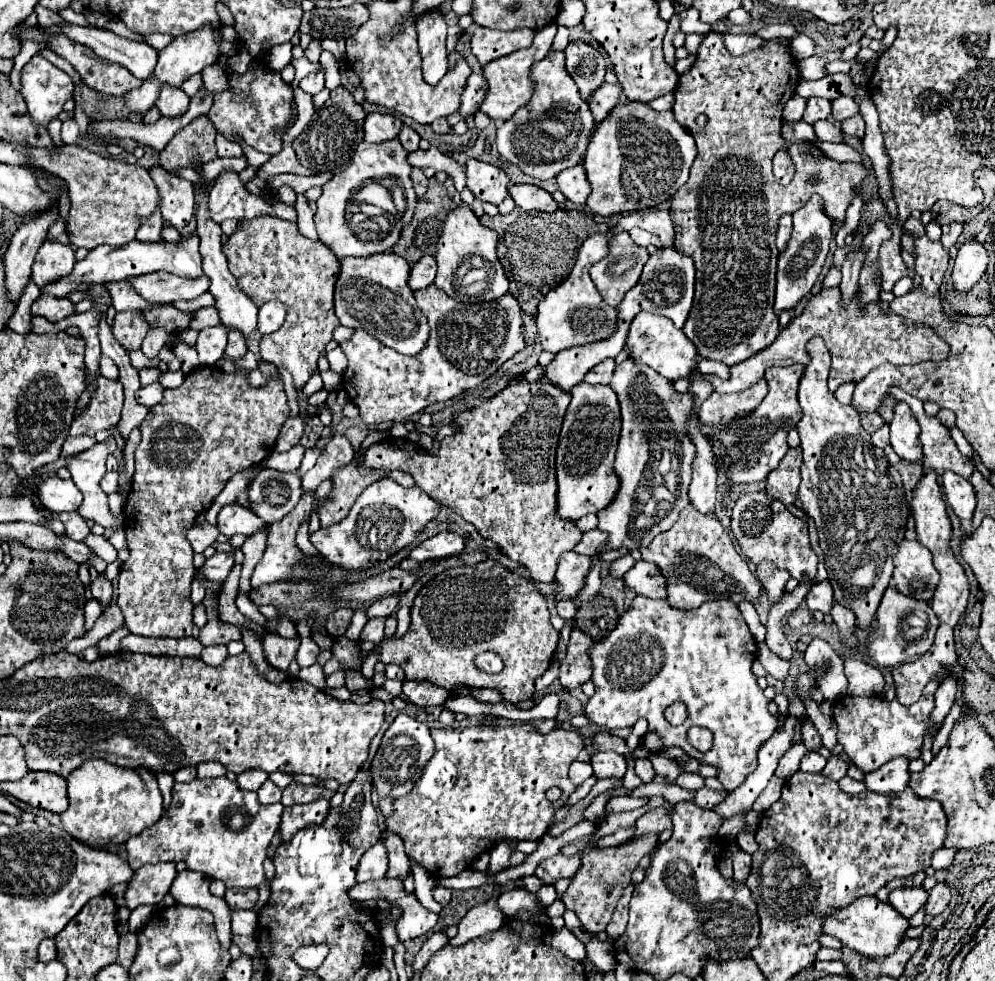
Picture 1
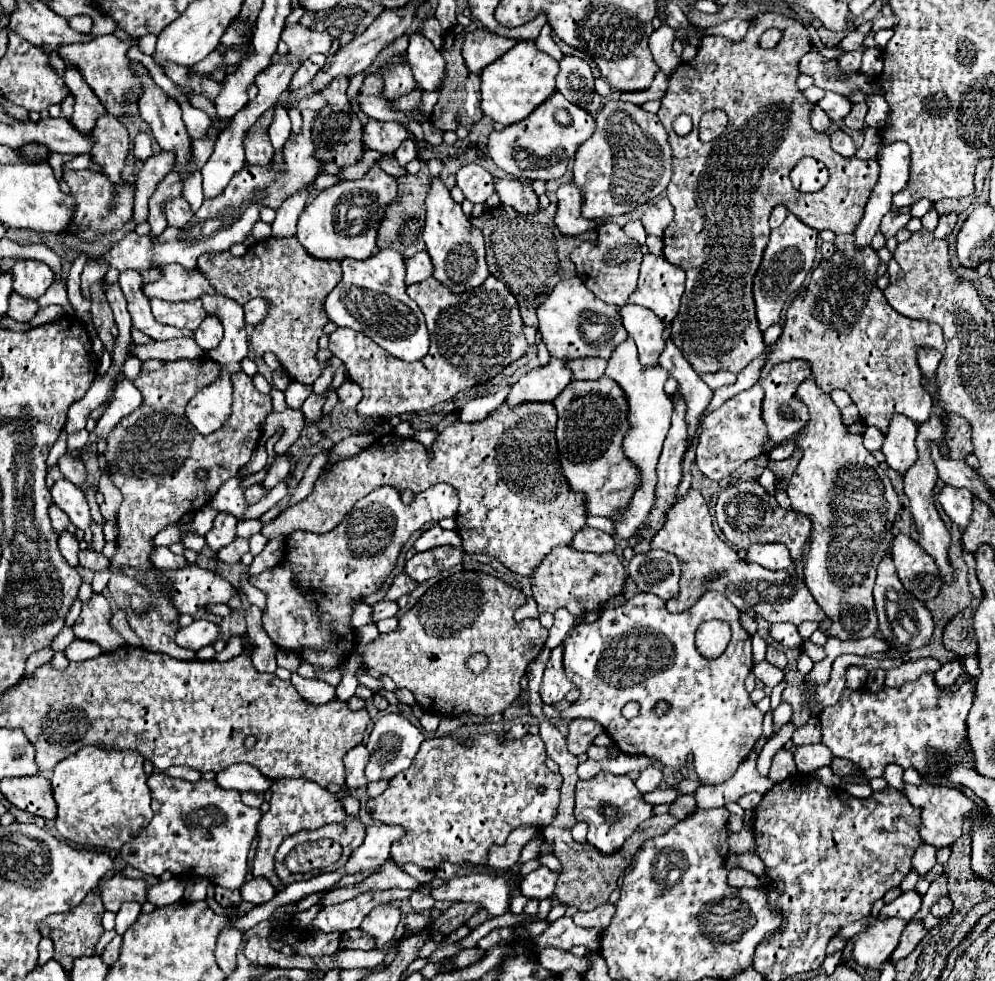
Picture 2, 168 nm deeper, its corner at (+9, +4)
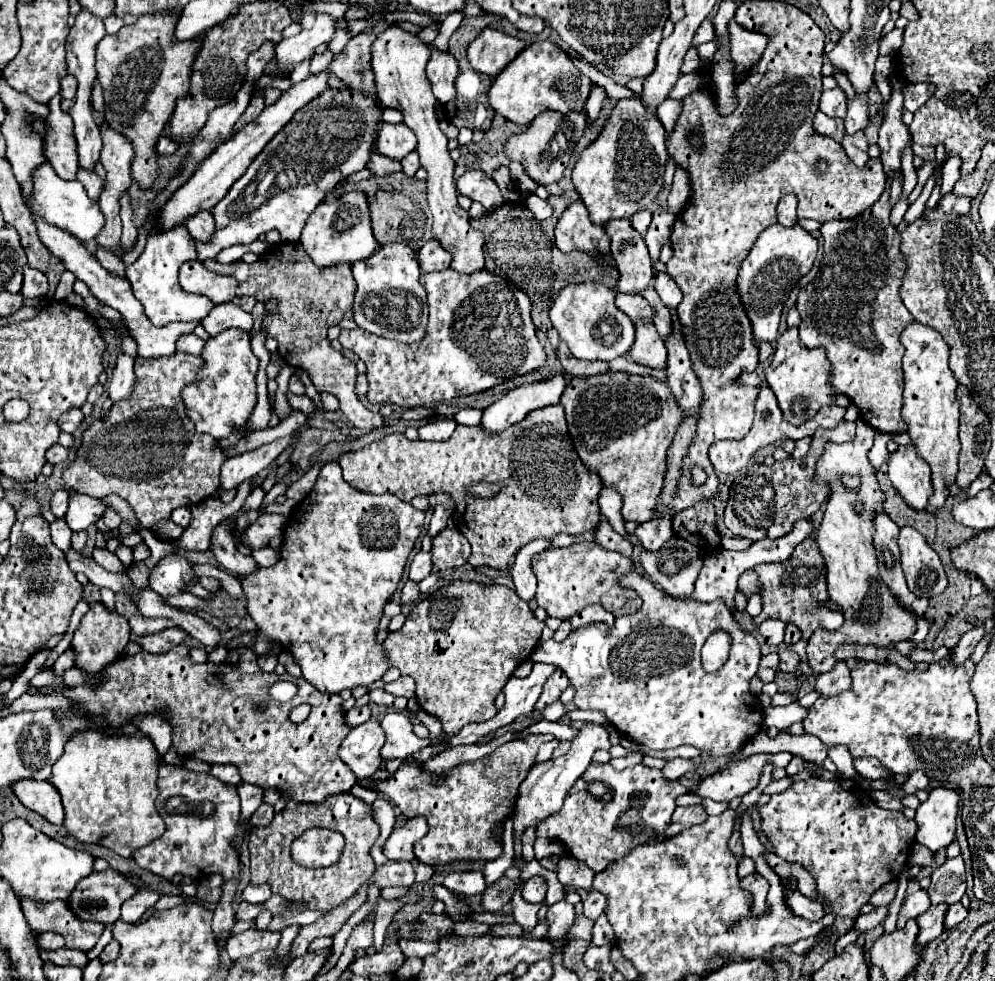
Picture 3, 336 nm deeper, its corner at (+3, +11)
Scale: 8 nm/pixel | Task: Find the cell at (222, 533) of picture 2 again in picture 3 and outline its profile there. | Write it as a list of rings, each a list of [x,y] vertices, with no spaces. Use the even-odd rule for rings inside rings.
[[[223,520],[211,538],[211,552],[217,556],[219,564],[233,576],[245,578],[253,572],[259,570],[259,564],[255,562],[253,556],[243,556],[235,548],[235,536],[231,534],[231,524],[229,520]]]

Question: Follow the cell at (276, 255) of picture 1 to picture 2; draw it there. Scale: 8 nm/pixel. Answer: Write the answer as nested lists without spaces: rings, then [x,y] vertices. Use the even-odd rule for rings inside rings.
[[[289,237],[259,241],[243,257],[233,257],[229,251],[205,253],[199,257],[197,267],[209,277],[215,291],[229,295],[237,303],[247,303],[253,297],[267,297],[273,303],[270,314],[254,327],[251,335],[251,349],[257,355],[265,355],[267,351],[275,353],[287,375],[305,385],[321,375],[323,365],[315,361],[317,339],[329,321],[323,301],[341,279],[339,261],[317,259],[295,237]]]

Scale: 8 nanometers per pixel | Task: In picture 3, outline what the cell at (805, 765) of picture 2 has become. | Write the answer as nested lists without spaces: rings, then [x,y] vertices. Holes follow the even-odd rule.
[[[843,746],[831,748],[829,750],[829,758],[835,762],[837,772],[839,772],[839,778],[853,778],[857,774],[857,770],[853,766],[853,758],[847,752],[847,748],[843,748]]]

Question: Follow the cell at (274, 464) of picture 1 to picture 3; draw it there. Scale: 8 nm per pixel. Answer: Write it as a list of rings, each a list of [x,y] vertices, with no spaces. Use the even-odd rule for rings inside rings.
[[[262,487],[255,488],[247,497],[244,505],[241,507],[241,509],[234,515],[235,520],[238,518],[238,516],[243,512],[247,510],[258,510],[263,499],[265,497],[265,492],[262,489]]]

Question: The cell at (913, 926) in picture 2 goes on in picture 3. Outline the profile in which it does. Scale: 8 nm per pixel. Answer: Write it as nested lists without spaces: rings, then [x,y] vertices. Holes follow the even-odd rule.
[[[935,904],[923,916],[917,916],[919,944],[929,944],[931,940],[941,936],[941,932],[945,930],[945,926],[943,926],[945,912],[947,912],[947,904]]]

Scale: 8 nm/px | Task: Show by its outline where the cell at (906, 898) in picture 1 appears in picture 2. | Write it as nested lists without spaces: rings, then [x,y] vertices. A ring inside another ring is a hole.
[[[903,891],[895,901],[885,903],[881,909],[881,919],[885,917],[901,917],[911,919],[921,907],[921,895],[917,891]]]

